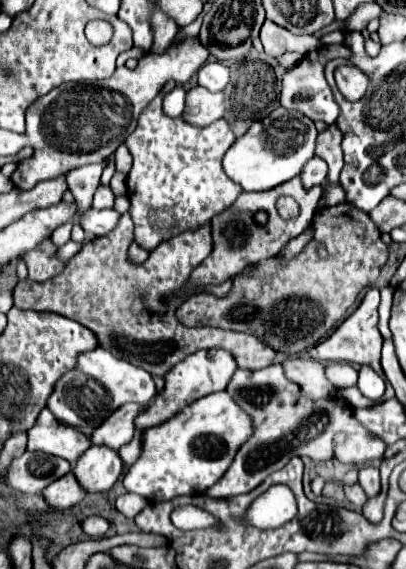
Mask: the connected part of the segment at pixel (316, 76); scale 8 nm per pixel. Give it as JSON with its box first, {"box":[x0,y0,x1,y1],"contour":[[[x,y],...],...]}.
{"box":[279,47,351,125],"contour":[[[323,47],[323,49],[315,49],[311,53],[307,53],[291,71],[287,71],[283,75],[283,87],[281,87],[281,95],[279,95],[279,103],[285,107],[285,109],[295,109],[303,115],[307,115],[309,119],[313,121],[325,121],[327,125],[335,123],[335,119],[339,117],[339,105],[335,103],[333,95],[331,95],[331,89],[325,81],[325,75],[323,75],[323,67],[329,59],[333,57],[343,57],[343,59],[349,59],[351,57],[351,51],[343,51],[341,53],[341,47]]]}

